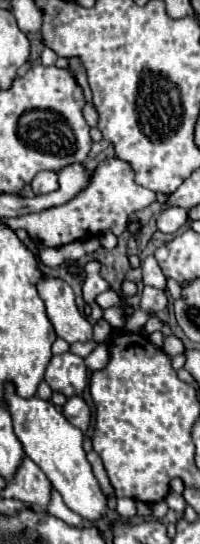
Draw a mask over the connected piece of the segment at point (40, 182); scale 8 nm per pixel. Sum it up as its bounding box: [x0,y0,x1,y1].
[31,172,57,194]

